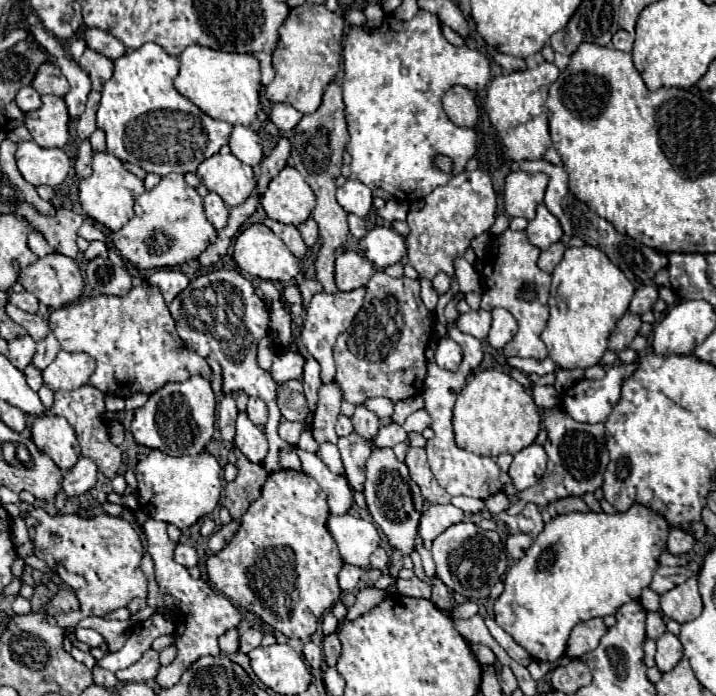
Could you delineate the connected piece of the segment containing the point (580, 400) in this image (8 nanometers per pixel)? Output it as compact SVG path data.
M637 362L615 364L603 380L579 380L563 394L563 410L577 422L605 422L621 398L621 384L639 368Z

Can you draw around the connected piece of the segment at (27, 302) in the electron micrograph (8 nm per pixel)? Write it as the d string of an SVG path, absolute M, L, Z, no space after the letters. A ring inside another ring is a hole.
M27 290L21 292L21 294L11 292L11 294L9 294L9 302L15 304L15 306L19 306L19 308L25 310L25 312L31 312L31 314L35 314L37 308L39 308L39 300L37 300L31 292L27 292Z

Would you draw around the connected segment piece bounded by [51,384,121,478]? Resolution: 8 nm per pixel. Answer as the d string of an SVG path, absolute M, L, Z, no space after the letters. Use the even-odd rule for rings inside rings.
M89 384L83 386L83 390L71 390L71 392L55 392L55 402L51 406L51 414L67 418L67 422L73 426L79 446L81 446L81 456L93 458L99 466L99 472L103 472L107 478L115 478L117 470L121 466L121 450L109 440L107 434L107 424L105 424L105 404L103 404L105 394Z

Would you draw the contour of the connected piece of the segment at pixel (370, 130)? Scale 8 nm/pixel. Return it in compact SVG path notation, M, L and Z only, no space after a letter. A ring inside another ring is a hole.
M419 10L419 14L411 20L399 20L387 16L383 26L375 30L363 30L359 26L351 26L343 42L343 62L345 66L343 66L341 86L343 86L343 100L347 106L345 112L351 134L347 152L353 158L351 162L353 180L367 184L371 190L381 188L399 200L415 202L423 200L437 186L445 186L455 174L461 174L465 170L465 164L475 154L477 134L473 128L455 126L447 118L441 106L441 98L455 84L461 84L469 90L485 88L491 74L489 74L489 60L483 52L457 50L443 38L439 16L427 10ZM435 154L445 154L453 160L453 170L449 174L439 172L433 166Z

